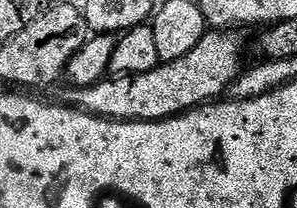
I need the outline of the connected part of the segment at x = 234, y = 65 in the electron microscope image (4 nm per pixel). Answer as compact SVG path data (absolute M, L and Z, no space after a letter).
M209 29L204 37L179 61L158 63L155 69L138 75L115 75L100 79L90 87L69 89L64 102L100 119L121 119L125 123L135 121L159 121L170 119L183 111L192 111L210 101L217 101L241 75L241 58L245 55L245 43L233 29Z

